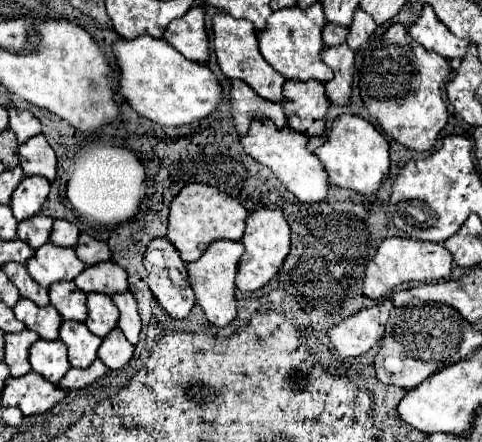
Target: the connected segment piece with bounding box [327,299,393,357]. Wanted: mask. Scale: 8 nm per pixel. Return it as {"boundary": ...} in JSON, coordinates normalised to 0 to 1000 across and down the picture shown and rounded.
{"boundary":[[[799,676],[786,690],[749,699],[712,722],[703,735],[691,735],[678,758],[703,808],[741,808],[782,785],[795,767],[799,731],[807,722],[811,699],[815,686]]]}

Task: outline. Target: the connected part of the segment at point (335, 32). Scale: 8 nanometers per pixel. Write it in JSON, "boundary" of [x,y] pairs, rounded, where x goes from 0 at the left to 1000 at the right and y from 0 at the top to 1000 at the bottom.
{"boundary":[[[678,48],[678,57],[670,61],[670,97],[674,102],[716,97],[716,84],[720,84],[720,61],[712,61],[712,57],[687,57]]]}

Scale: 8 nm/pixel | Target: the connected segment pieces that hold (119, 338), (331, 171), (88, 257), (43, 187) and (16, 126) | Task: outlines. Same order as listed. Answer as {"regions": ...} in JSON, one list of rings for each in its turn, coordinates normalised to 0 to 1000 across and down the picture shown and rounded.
{"regions":[[[[230,744],[210,776],[201,808],[226,835],[251,835],[276,808],[276,781],[259,767],[259,758],[247,744]]],[[[745,260],[699,265],[683,292],[674,324],[666,333],[658,333],[649,346],[666,360],[687,419],[732,428],[753,441],[778,437],[807,391],[807,324],[803,324],[803,314],[795,310],[795,301],[786,301],[766,274],[757,274]]],[[[168,527],[156,568],[160,568],[160,581],[164,581],[176,600],[197,600],[197,595],[210,595],[210,590],[230,586],[230,568],[226,568],[222,550],[201,545],[197,536],[189,536],[189,532],[180,532],[180,527]]],[[[48,400],[23,441],[23,477],[35,500],[60,495],[81,482],[102,441],[102,410],[93,400]]],[[[19,247],[19,292],[27,292],[39,324],[52,324],[60,310],[73,310],[85,301],[85,278],[64,251]]]]}

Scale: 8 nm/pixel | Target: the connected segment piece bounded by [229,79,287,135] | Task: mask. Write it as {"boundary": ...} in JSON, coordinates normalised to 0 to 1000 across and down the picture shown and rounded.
{"boundary":[[[475,179],[475,192],[479,192],[479,206],[475,206],[479,260],[483,260],[488,292],[496,305],[512,305],[521,269],[529,265],[554,265],[575,287],[591,287],[595,269],[591,269],[583,233],[541,224],[512,188],[496,179]]]}

